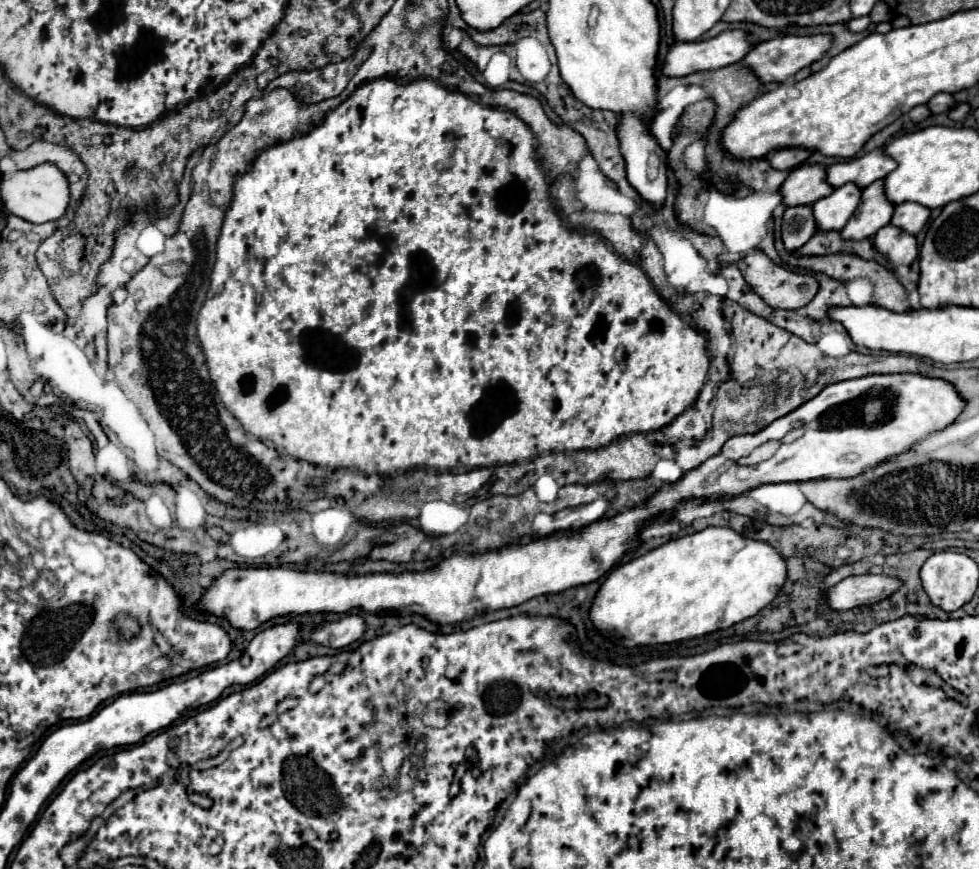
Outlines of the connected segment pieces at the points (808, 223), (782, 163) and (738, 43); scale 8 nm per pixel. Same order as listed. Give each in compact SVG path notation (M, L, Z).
M796 205L786 207L782 219L782 241L788 251L796 251L802 247L816 231L816 221L812 213L812 205Z
M788 147L788 149L778 149L774 153L770 153L770 165L774 169L780 169L780 171L790 171L794 167L800 167L808 157L812 155L810 149L802 149L802 147Z
M724 31L708 41L674 45L666 57L662 73L668 77L684 77L696 71L722 69L738 63L754 47L746 31Z

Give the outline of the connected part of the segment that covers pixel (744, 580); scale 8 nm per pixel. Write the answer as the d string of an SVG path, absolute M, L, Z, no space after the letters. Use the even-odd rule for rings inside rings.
M706 527L612 569L590 619L602 633L622 635L626 647L676 643L754 617L780 593L786 579L786 557L770 543L748 539L730 527Z

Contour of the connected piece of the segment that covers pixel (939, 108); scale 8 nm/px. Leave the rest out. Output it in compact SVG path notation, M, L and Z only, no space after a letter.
M938 93L928 101L928 107L932 113L948 113L954 105L956 105L956 101L950 93Z

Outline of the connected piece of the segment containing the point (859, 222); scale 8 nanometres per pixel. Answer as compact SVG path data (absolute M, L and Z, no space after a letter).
M878 179L864 189L858 209L842 229L842 237L844 239L874 237L878 229L890 223L892 213L894 203L884 193L884 179Z

